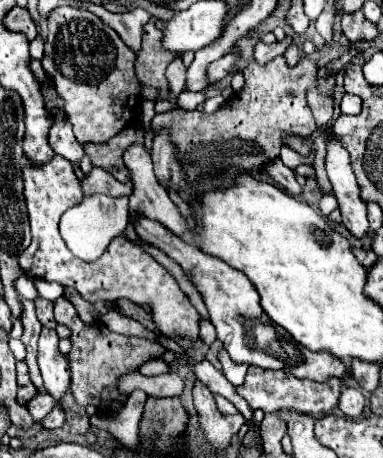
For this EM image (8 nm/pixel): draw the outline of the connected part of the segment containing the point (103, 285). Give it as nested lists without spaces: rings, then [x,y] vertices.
[[[54,156],[46,164],[26,164],[22,168],[22,178],[24,178],[24,200],[32,228],[32,244],[20,252],[18,264],[28,278],[36,276],[40,280],[72,286],[88,302],[96,300],[114,302],[118,298],[128,298],[138,306],[148,306],[156,328],[164,336],[180,338],[180,346],[186,350],[194,348],[194,344],[200,340],[198,310],[180,290],[174,276],[164,266],[160,266],[150,254],[146,254],[140,246],[124,238],[114,238],[104,250],[104,256],[100,256],[94,262],[84,262],[80,258],[74,258],[72,252],[68,252],[64,240],[58,234],[58,222],[60,216],[68,208],[80,204],[84,196],[80,192],[80,184],[72,170],[72,164],[66,158]]]

